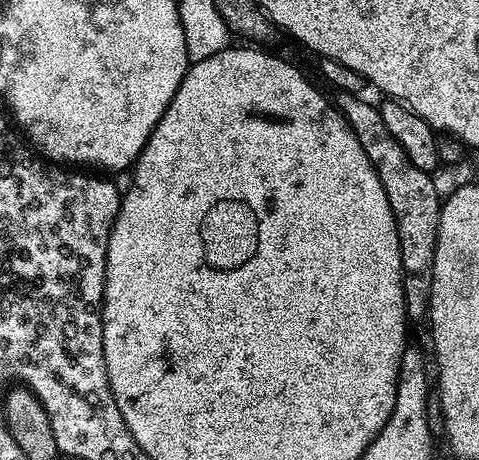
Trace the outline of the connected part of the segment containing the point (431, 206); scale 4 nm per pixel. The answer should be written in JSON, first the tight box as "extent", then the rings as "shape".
{"extent":[334,92,442,319],"shape":[[[336,92],[334,103],[346,118],[350,130],[354,130],[358,142],[362,142],[362,150],[366,150],[366,158],[370,158],[382,182],[382,190],[386,190],[386,198],[390,202],[390,210],[394,214],[398,230],[398,250],[405,270],[403,278],[405,313],[411,319],[423,317],[427,313],[430,285],[433,282],[431,271],[438,242],[442,192],[440,196],[429,173],[418,170],[418,166],[414,166],[414,162],[406,158],[406,150],[402,150],[402,146],[398,146],[398,141],[394,139],[394,134],[386,130],[386,122],[382,122],[379,107],[375,103],[367,104],[364,98],[363,95],[354,92]]]}

